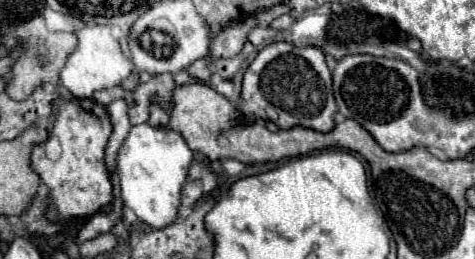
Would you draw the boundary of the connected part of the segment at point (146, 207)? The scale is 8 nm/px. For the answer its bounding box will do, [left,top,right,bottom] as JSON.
[118,123,194,229]

